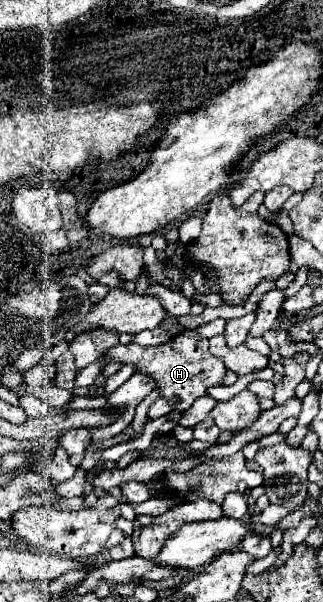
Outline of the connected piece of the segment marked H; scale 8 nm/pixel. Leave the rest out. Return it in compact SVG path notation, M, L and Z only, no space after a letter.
M184 329L174 339L160 343L160 345L152 345L152 347L140 347L140 345L134 345L134 343L116 345L104 357L108 357L110 361L124 363L124 365L134 365L138 373L154 377L156 391L160 393L160 397L166 399L168 405L172 409L178 409L178 411L190 409L190 405L198 397L208 395L208 391L206 391L208 387L222 385L224 375L226 375L224 363L210 355L208 339L200 337L196 331L190 331L190 329Z

